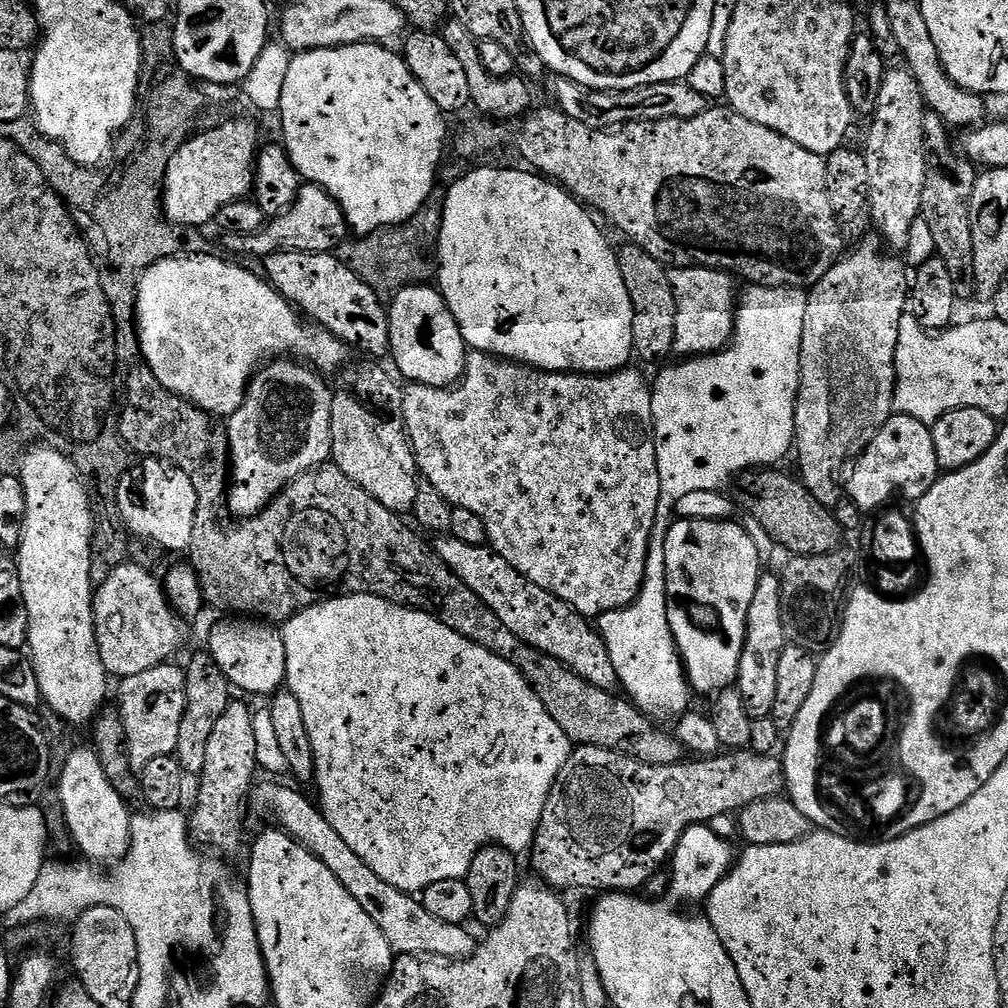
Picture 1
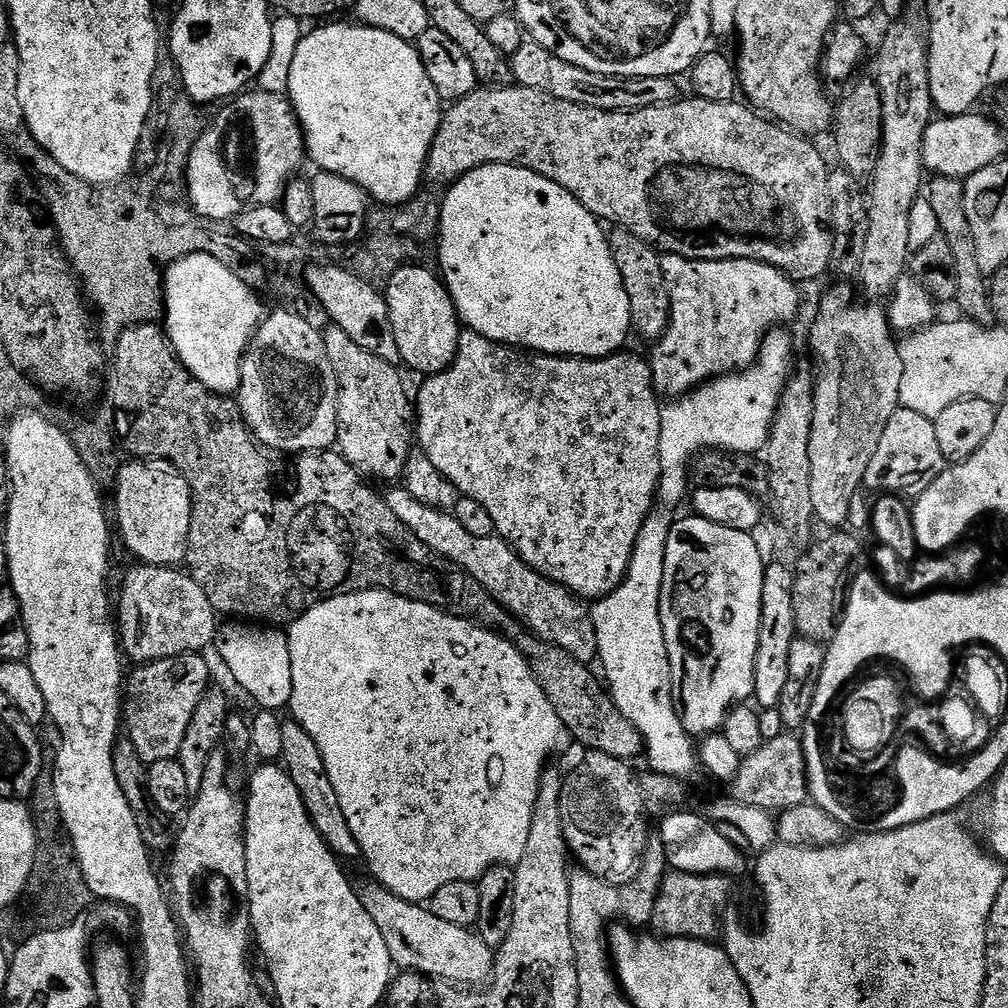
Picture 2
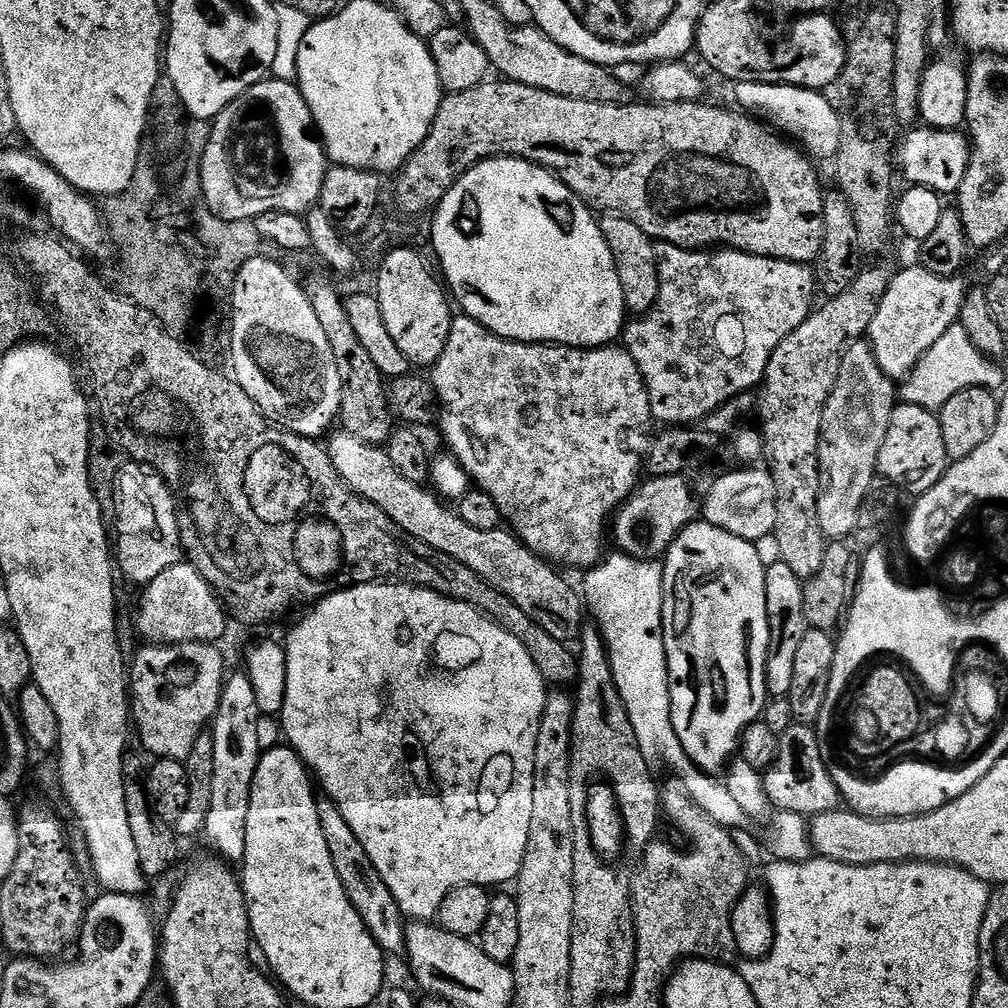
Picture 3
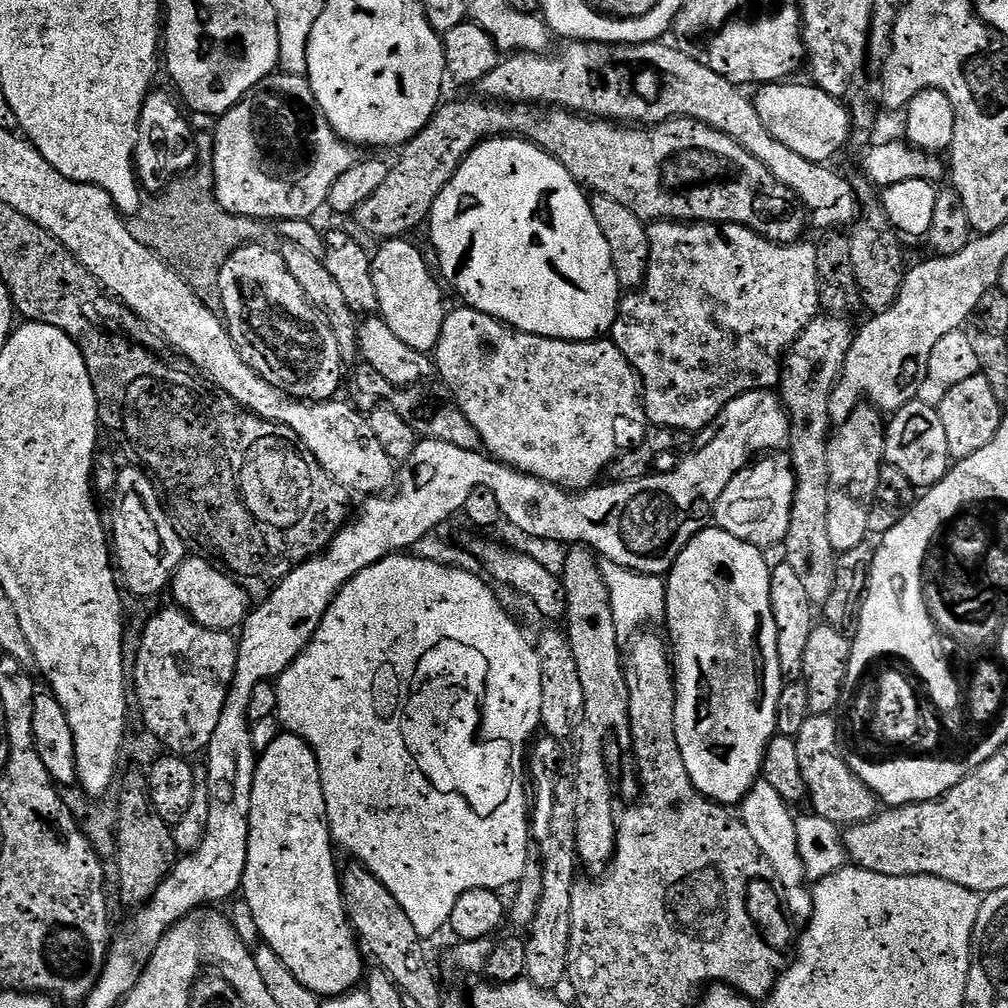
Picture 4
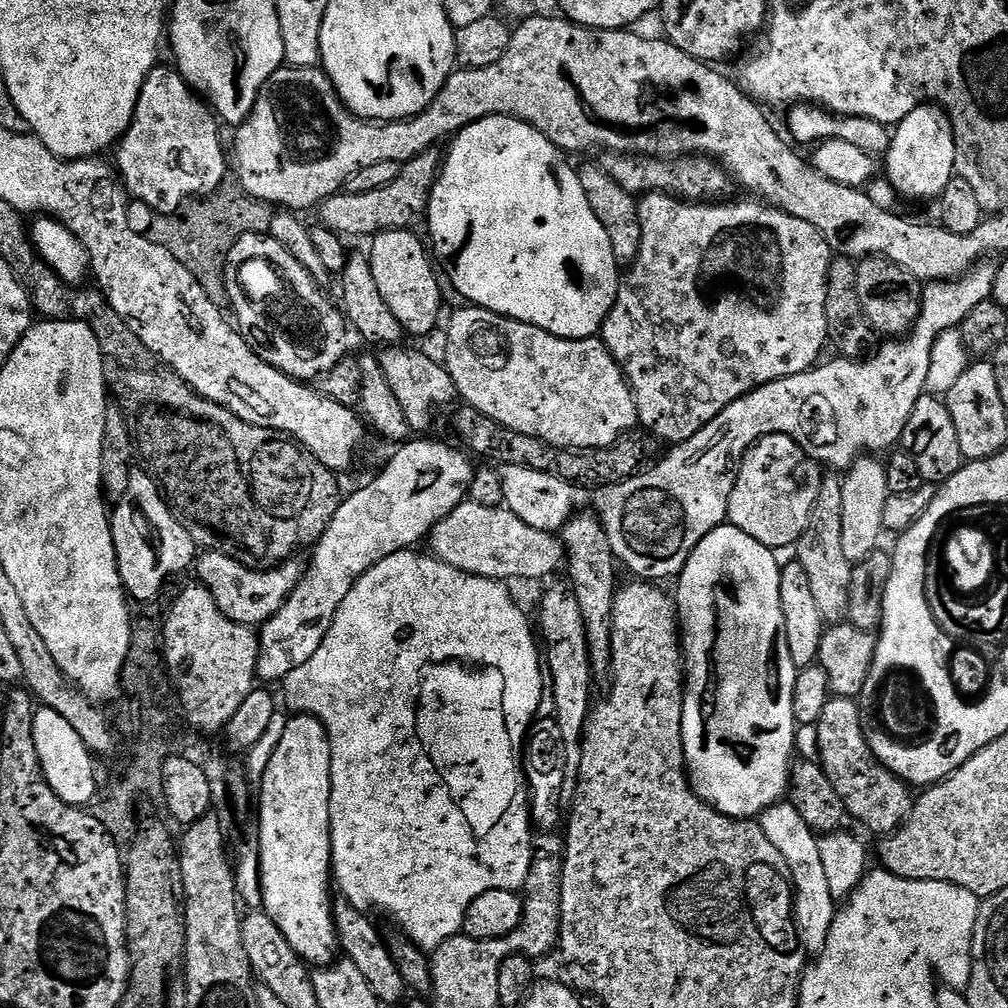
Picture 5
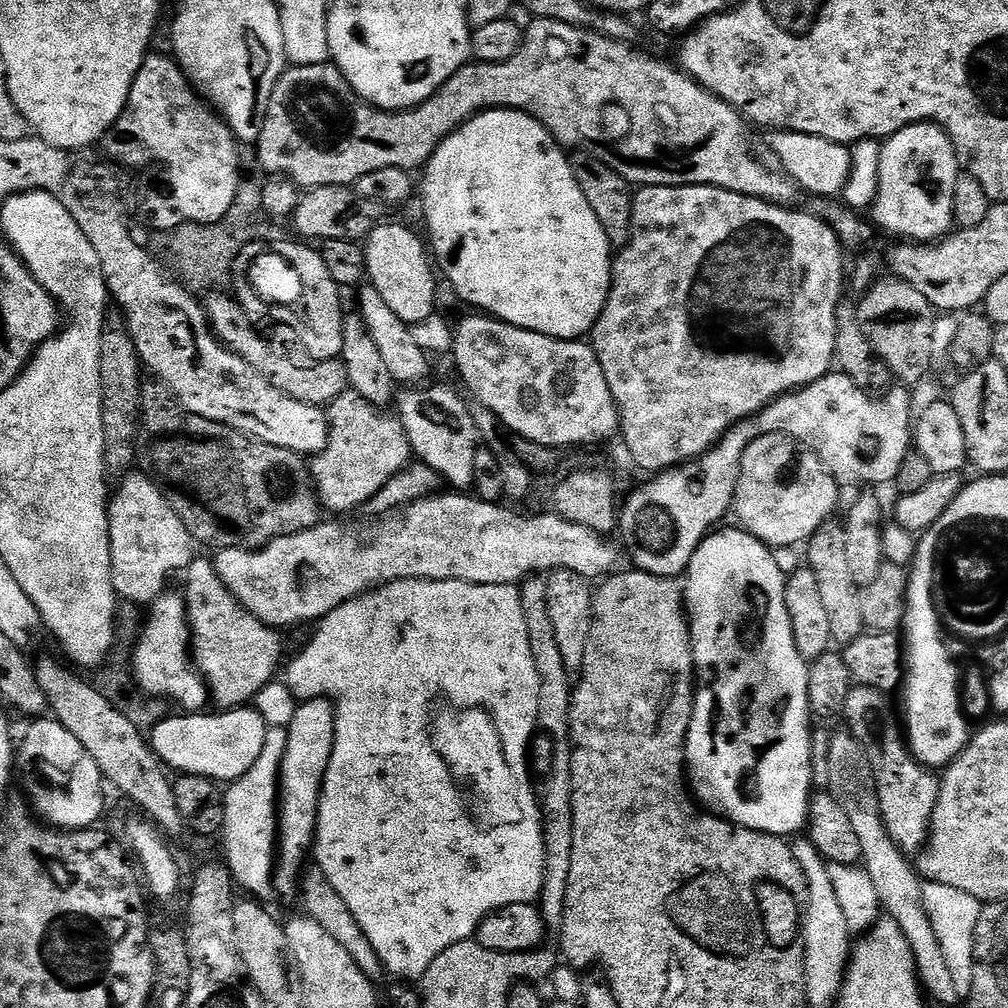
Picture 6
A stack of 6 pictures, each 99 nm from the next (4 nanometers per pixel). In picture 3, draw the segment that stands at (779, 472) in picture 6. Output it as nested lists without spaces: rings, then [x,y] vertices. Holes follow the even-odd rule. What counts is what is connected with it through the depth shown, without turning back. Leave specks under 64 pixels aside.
[[[744,466],[741,472],[728,472],[725,476],[720,476],[712,484],[712,489],[702,496],[702,516],[705,521],[730,534],[734,534],[743,540],[755,541],[758,538],[766,538],[776,531],[776,519],[778,510],[776,506],[776,495],[774,494],[774,480],[771,471],[760,466]]]

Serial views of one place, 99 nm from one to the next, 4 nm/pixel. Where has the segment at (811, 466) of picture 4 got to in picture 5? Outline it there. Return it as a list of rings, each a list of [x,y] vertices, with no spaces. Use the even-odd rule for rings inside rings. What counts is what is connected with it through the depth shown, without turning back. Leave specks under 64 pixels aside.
[[[828,474],[820,481],[818,498],[814,502],[808,529],[794,545],[795,559],[806,570],[818,614],[822,614],[825,625],[841,623],[848,615],[848,602],[852,569],[854,565],[842,554],[842,480],[839,475]]]

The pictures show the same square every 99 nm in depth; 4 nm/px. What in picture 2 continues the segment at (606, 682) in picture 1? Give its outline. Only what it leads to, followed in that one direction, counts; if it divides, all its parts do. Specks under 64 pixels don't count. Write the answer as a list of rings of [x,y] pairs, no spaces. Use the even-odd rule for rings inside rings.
[[[392,486],[386,492],[390,510],[430,550],[442,554],[442,558],[452,560],[466,574],[470,574],[492,597],[503,606],[511,616],[521,621],[525,628],[547,644],[566,650],[574,658],[591,665],[598,657],[598,634],[594,630],[589,605],[580,597],[572,595],[561,584],[547,580],[538,574],[516,553],[508,541],[494,535],[478,538],[462,530],[458,518],[451,511],[431,508],[415,500],[403,486]]]

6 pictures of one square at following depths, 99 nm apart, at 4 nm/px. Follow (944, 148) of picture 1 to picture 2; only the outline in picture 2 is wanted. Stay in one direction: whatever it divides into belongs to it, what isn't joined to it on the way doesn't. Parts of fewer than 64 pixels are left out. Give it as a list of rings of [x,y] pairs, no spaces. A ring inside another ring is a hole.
[[[945,176],[929,179],[926,184],[926,199],[934,206],[934,215],[938,217],[940,235],[944,236],[954,249],[954,270],[958,278],[955,307],[961,308],[967,319],[981,326],[993,323],[992,309],[988,306],[989,277],[978,267],[978,254],[974,254],[974,234],[970,234],[970,222],[966,222],[966,202],[964,201],[965,181],[951,180]]]

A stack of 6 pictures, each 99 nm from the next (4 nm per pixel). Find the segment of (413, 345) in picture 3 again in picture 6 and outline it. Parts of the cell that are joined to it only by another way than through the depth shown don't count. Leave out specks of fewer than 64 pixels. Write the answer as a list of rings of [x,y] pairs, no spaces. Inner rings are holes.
[[[388,223],[377,224],[363,245],[368,267],[366,276],[376,287],[378,294],[382,294],[382,302],[386,302],[386,306],[390,306],[390,310],[394,310],[394,314],[398,314],[402,322],[415,326],[437,311],[437,273],[425,241],[420,241],[404,224]]]

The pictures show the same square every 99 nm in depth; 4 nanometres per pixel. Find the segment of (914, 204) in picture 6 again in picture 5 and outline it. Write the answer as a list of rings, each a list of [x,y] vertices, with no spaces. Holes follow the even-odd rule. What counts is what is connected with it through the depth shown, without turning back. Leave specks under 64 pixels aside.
[[[928,102],[913,108],[902,123],[895,125],[886,160],[888,180],[902,195],[912,200],[935,201],[939,198],[956,170],[956,139],[948,113]]]

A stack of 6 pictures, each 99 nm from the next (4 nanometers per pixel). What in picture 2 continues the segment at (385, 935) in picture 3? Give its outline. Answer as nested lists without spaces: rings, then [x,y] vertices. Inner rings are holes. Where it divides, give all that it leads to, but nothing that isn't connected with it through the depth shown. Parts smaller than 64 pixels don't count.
[[[293,720],[283,723],[282,730],[282,750],[280,760],[282,766],[294,786],[298,789],[299,797],[306,806],[307,814],[314,822],[320,837],[327,843],[327,846],[335,855],[342,860],[346,858],[359,859],[360,847],[357,839],[350,831],[349,823],[346,821],[346,814],[342,812],[339,805],[338,794],[331,785],[330,776],[325,773],[325,762],[322,761],[321,751],[318,750],[317,743],[311,738],[301,724]]]

